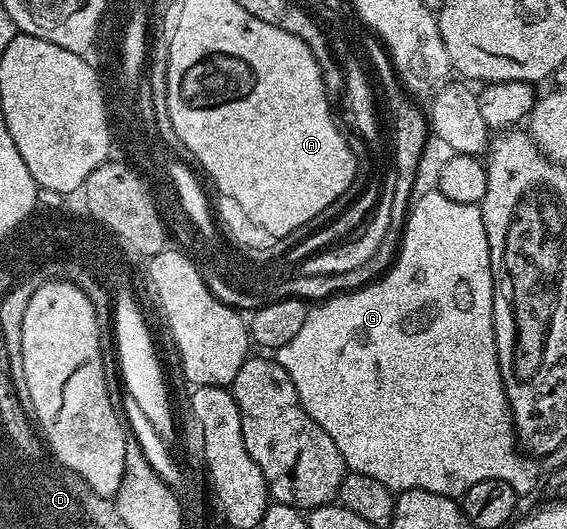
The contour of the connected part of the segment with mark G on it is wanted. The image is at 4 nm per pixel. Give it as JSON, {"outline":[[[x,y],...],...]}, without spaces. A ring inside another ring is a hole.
{"outline":[[[437,190],[420,196],[413,201],[404,221],[402,240],[398,244],[398,254],[390,265],[390,271],[365,288],[332,296],[307,307],[304,326],[300,326],[296,338],[292,338],[292,342],[284,342],[284,346],[276,349],[278,365],[288,374],[288,378],[292,378],[292,386],[296,386],[296,394],[306,413],[320,426],[320,430],[328,433],[332,442],[336,442],[336,450],[340,450],[347,469],[376,478],[390,488],[392,493],[428,490],[432,494],[461,498],[468,486],[476,486],[476,482],[485,480],[508,482],[508,486],[512,486],[518,494],[530,492],[538,480],[538,468],[533,459],[527,458],[516,447],[514,419],[508,406],[506,387],[500,378],[494,333],[494,279],[481,207],[452,201]]]}

